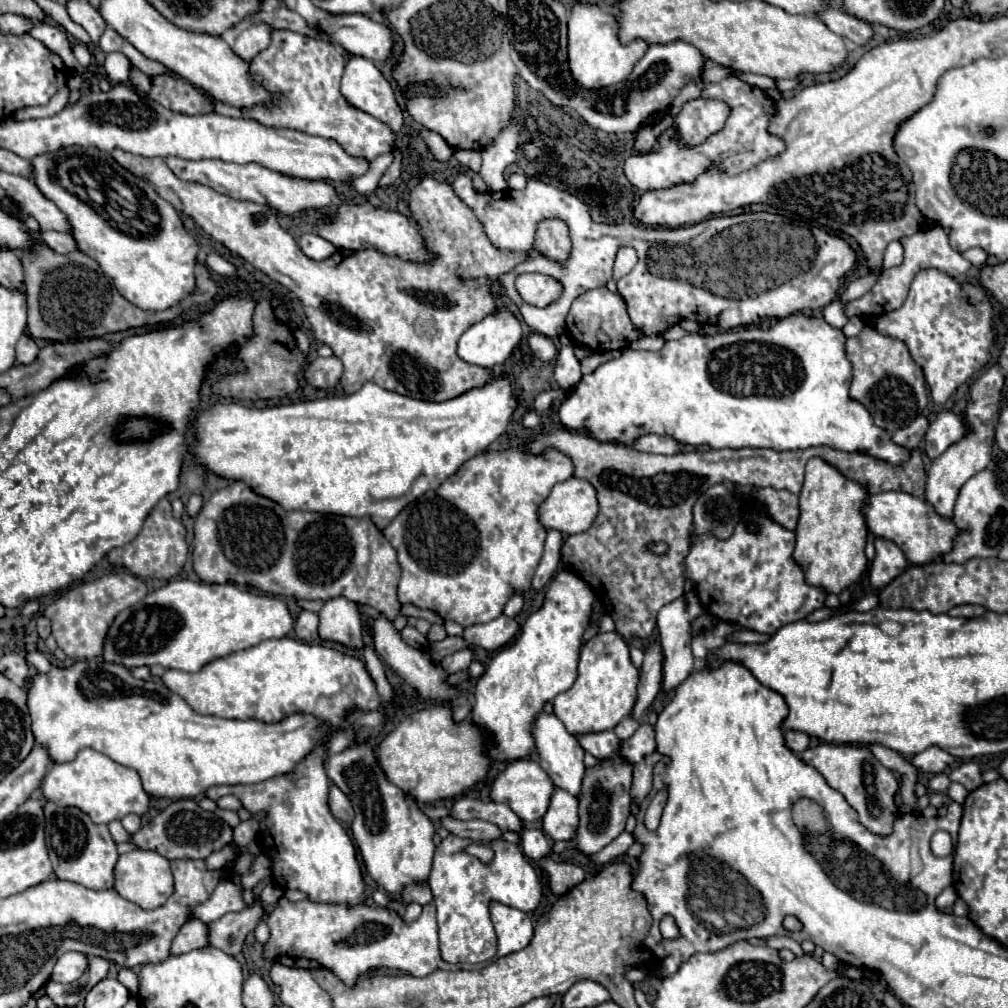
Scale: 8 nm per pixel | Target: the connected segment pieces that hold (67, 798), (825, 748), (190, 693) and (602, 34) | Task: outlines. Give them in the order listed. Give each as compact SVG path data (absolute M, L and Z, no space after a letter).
M80 750L72 762L54 764L42 780L42 796L58 806L72 806L86 812L92 822L108 824L126 814L146 814L150 796L144 792L136 770L126 768L94 750Z
M820 744L816 748L804 750L800 754L800 760L812 764L824 776L824 780L846 798L846 802L856 810L858 820L866 830L878 836L892 834L892 822L896 820L894 794L898 790L898 782L888 768L876 762L876 758L866 746Z
M280 638L280 640L266 640L252 648L232 652L224 658L216 658L208 662L198 672L182 672L182 670L166 670L162 682L174 694L180 694L198 714L212 714L220 718L238 718L238 720L262 720L262 722L278 722L286 714L294 712L308 712L318 716L330 726L342 724L346 712L352 708L362 710L376 710L380 706L380 696L376 686L358 658L338 652L334 648L322 644L306 644L296 638Z
M578 2L574 4L568 20L568 38L570 38L570 52L568 62L574 80L584 88L600 88L622 82L634 68L634 64L644 56L648 42L636 38L636 42L620 44L618 40L618 18L610 12L604 12L596 4Z

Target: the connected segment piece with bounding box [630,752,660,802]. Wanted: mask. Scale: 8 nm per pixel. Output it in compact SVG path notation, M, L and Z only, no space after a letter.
M654 752L634 766L634 784L632 784L632 792L630 792L634 802L642 802L646 798L646 794L652 790L652 768L658 760L660 760L660 754Z

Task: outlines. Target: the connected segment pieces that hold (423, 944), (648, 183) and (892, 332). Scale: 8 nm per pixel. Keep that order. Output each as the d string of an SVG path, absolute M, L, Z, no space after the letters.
M280 898L276 906L266 912L266 924L270 928L270 940L262 948L262 956L268 962L306 970L328 968L346 986L354 986L358 976L372 968L394 968L412 976L428 976L434 970L454 968L440 956L434 904L426 904L422 916L406 926L404 920L388 908L372 908L366 904L346 908Z
M726 78L718 84L706 84L702 90L702 96L706 98L720 98L726 100L732 106L730 118L726 126L708 138L700 146L686 146L678 140L674 140L674 130L666 130L658 140L658 150L648 154L634 154L626 160L624 172L626 178L632 182L638 190L660 190L670 188L674 184L692 182L696 176L700 176L714 160L720 160L720 166L728 174L738 174L742 170L748 170L750 166L780 154L784 150L784 142L772 134L768 134L768 120L774 114L774 102L756 86L750 86L742 82L740 78Z
M924 268L914 276L904 306L888 312L886 320L880 316L874 328L908 346L914 362L924 370L934 404L944 404L960 384L992 360L992 316L992 300L978 282L958 282L946 272Z

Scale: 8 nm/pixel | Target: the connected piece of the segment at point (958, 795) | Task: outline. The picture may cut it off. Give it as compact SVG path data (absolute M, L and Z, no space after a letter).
M952 782L950 786L948 786L948 796L954 800L954 802L964 802L966 800L966 796L968 796L968 792L966 792L966 788L962 786L962 784L958 784L958 782Z

